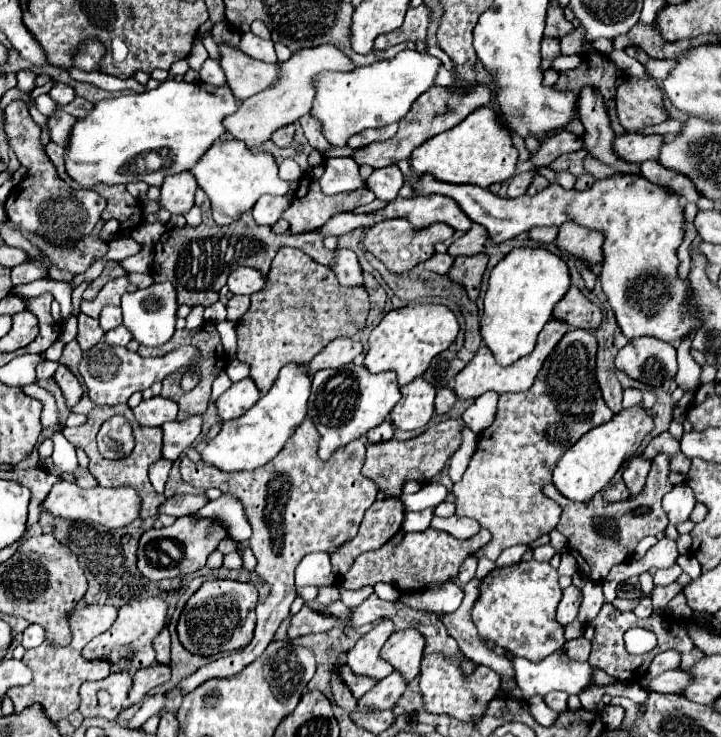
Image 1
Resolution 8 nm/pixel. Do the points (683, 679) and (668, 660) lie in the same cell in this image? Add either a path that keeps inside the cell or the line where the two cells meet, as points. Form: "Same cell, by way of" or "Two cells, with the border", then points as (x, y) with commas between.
Two cells, with the border (648, 681), (650, 679), (656, 678), (658, 675), (661, 675), (663, 672), (671, 671), (674, 669), (680, 669)

